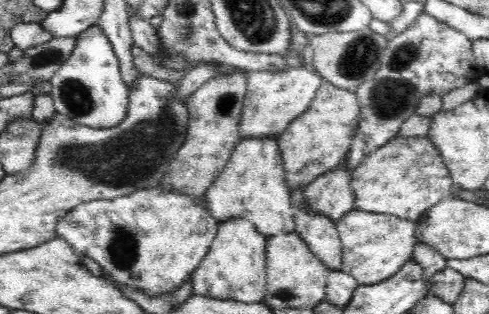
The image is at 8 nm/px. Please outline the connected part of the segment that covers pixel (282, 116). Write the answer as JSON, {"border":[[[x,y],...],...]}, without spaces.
{"border":[[[305,63],[279,71],[259,70],[247,74],[247,92],[240,114],[240,135],[244,138],[279,138],[287,126],[312,104],[323,78]]]}

